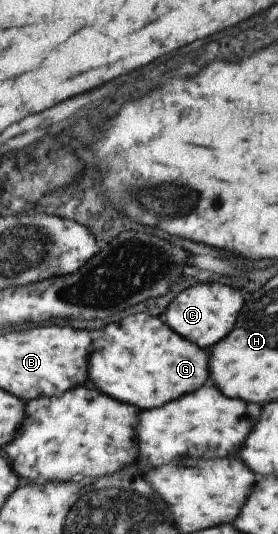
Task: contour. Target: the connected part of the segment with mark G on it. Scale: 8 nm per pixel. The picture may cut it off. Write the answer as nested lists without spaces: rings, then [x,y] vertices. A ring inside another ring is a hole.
[[[138,313],[122,319],[120,323],[108,325],[100,335],[92,335],[92,355],[90,355],[90,379],[96,387],[130,405],[140,405],[140,409],[162,407],[186,393],[200,389],[208,381],[208,353],[186,339],[178,339],[176,332],[168,329],[164,321]]]

